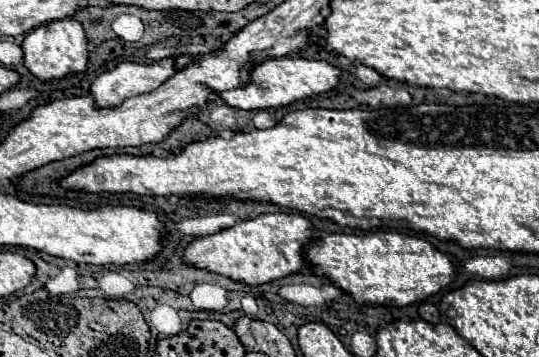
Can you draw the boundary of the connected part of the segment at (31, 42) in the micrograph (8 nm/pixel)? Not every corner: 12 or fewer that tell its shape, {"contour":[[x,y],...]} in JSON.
{"contour":[[74,18],[24,36],[24,66],[42,82],[82,74],[88,40]]}

